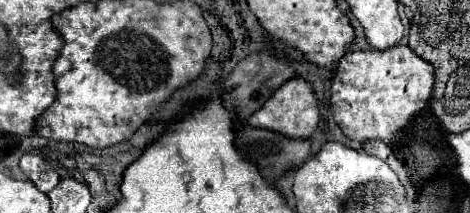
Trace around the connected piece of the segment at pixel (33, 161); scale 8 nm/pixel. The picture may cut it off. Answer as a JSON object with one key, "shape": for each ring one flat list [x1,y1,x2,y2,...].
{"shape":[[25,154,19,162,21,172,41,190,41,192,51,192,57,182,59,182,59,174,57,170,51,166,51,162,39,154]]}

